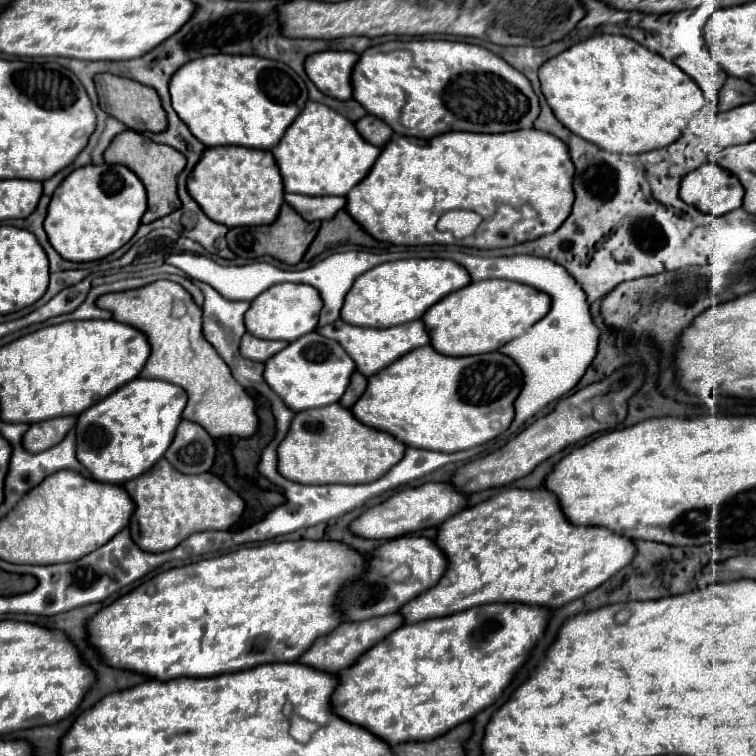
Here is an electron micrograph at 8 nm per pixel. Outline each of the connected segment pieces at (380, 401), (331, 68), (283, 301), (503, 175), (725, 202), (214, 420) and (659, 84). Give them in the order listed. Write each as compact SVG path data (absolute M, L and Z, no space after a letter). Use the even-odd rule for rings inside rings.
M424 345L412 349L412 353L406 353L400 361L388 365L388 369L376 373L376 377L370 377L364 397L360 397L360 401L350 409L360 423L392 433L406 447L452 453L478 447L504 433L514 419L514 399L518 397L520 387L522 373L518 365L502 353L494 351L472 357L448 357L436 353L430 345Z
M322 51L306 59L306 75L326 95L348 101L352 99L352 69L360 59L352 51Z
M280 283L272 285L272 289L266 289L264 293L260 293L260 297L256 297L256 301L250 303L250 309L246 311L244 317L246 321L244 325L248 333L260 339L280 339L290 343L316 329L320 309L322 309L322 299L312 285Z
M538 129L498 135L450 131L432 139L394 135L366 179L346 195L346 211L378 241L394 245L430 245L436 223L446 211L470 209L484 219L484 237L476 241L478 249L512 247L554 233L566 221L574 203L572 181L574 165L566 143Z
M704 163L682 179L680 199L704 213L724 215L742 207L744 187L716 163Z
M156 281L140 289L106 293L96 299L96 307L112 311L114 321L140 329L150 343L150 357L140 377L164 379L180 385L188 393L188 405L184 407L186 421L202 425L210 437L250 437L258 429L258 417L254 413L252 397L234 381L228 365L218 357L214 347L202 335L202 311L192 301L190 293L172 281ZM184 301L186 315L172 317L172 303Z
M596 35L580 41L552 61L540 67L542 93L554 111L554 117L578 137L598 145L610 153L644 153L674 143L688 125L688 119L706 105L704 91L690 75L662 55L642 47L630 37L622 35Z

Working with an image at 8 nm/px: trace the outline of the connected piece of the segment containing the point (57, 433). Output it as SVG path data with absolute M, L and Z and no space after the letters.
M56 417L52 421L40 421L28 427L28 431L22 437L22 447L30 453L46 451L54 445L58 445L64 435L74 427L76 417Z

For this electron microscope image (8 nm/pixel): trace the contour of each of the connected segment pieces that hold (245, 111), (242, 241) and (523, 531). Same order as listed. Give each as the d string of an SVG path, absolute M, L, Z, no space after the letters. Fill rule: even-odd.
M208 55L178 69L170 81L172 107L206 147L242 145L252 149L272 149L294 123L308 101L308 89L300 75L288 65L258 55Z
M284 203L278 219L274 223L260 225L260 227L234 227L234 229L228 231L226 241L228 241L228 247L244 259L256 259L256 257L262 257L262 255L270 255L270 257L274 257L282 263L294 265L304 257L306 249L310 247L312 239L318 233L318 227L320 227L320 223L304 221L290 205Z
M504 489L494 497L474 507L462 509L448 521L440 523L434 541L440 545L440 549L444 549L448 557L448 569L434 585L434 589L420 593L420 597L414 597L398 611L408 617L408 623L452 615L484 603L522 603L556 609L596 589L634 557L634 545L626 537L620 537L602 527L568 525L560 505L556 503L556 497L546 489Z

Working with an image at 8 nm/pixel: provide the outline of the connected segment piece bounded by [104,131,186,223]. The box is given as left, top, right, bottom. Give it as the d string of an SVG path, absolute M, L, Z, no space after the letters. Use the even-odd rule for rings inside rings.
M124 131L112 141L112 145L104 153L104 157L106 157L106 163L126 165L144 183L144 187L148 191L148 211L144 213L142 223L152 223L152 221L166 217L172 211L180 209L176 179L178 179L180 171L186 167L186 157L180 151L172 149L170 145L158 145L158 143L150 141L148 137L136 133L136 131Z

